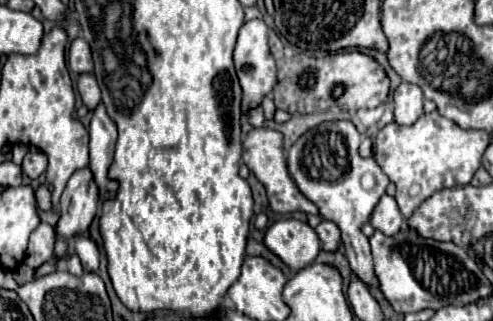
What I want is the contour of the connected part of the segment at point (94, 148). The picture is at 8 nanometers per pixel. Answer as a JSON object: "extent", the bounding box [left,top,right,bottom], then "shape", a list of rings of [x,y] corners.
{"extent":[89,102,117,200],"shape":[[[103,102],[93,110],[91,124],[89,124],[89,168],[93,170],[95,182],[101,190],[101,200],[111,198],[117,192],[117,182],[107,178],[109,164],[113,162],[113,150],[117,140],[117,128],[109,118]]]}

